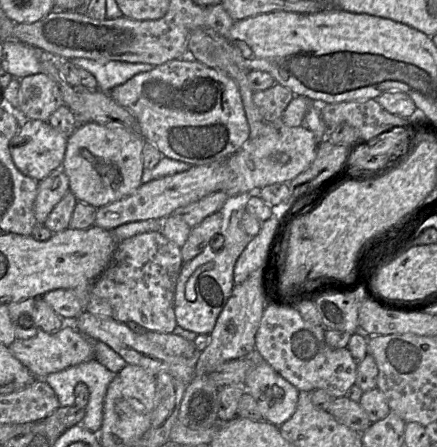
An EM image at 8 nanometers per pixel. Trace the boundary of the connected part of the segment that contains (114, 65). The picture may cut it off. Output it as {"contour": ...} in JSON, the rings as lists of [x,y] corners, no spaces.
{"contour":[[[72,58],[69,61],[78,68],[89,71],[97,80],[98,90],[107,94],[113,88],[127,82],[136,74],[150,71],[155,67],[148,63],[99,62],[88,58]]]}

